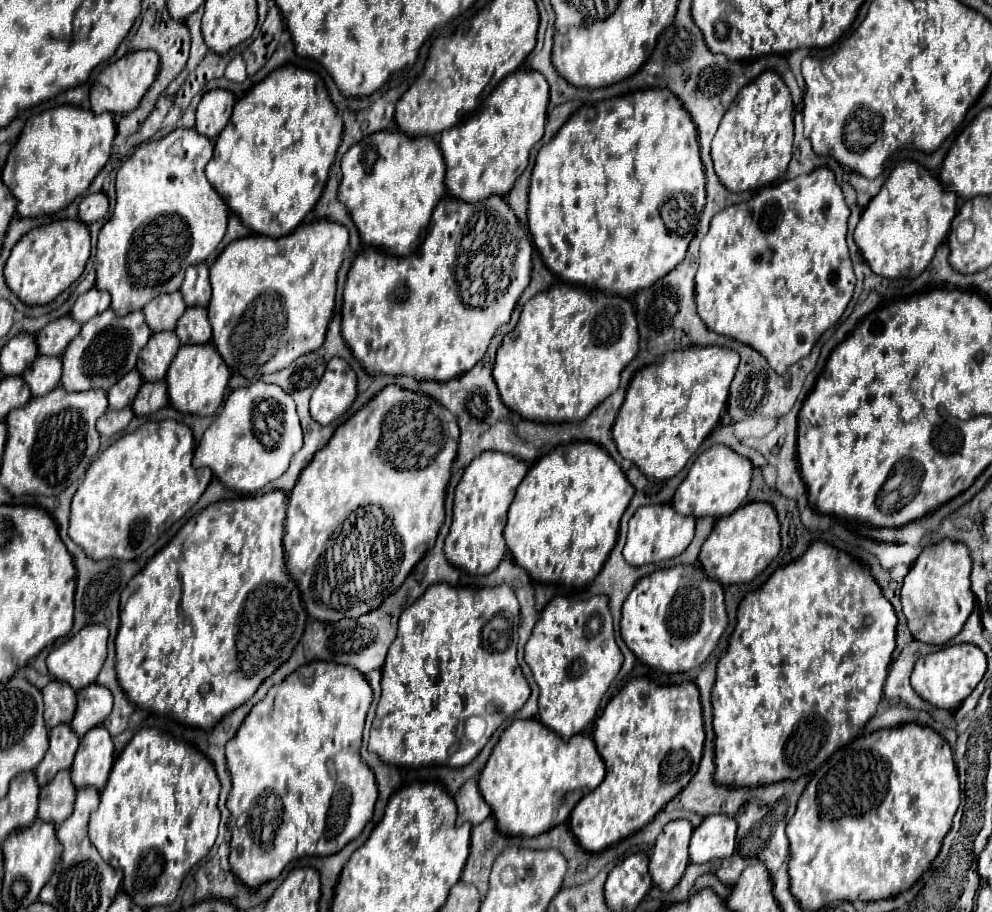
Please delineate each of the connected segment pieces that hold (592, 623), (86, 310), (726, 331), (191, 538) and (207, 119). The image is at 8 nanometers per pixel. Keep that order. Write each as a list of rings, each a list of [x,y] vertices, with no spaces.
[[[603,594],[593,596],[585,602],[571,602],[563,596],[553,598],[541,612],[541,618],[533,626],[531,638],[525,644],[525,662],[531,666],[533,678],[541,688],[539,696],[541,722],[547,728],[555,730],[555,734],[559,734],[561,738],[571,738],[579,734],[595,718],[603,694],[607,692],[609,684],[613,682],[623,664],[623,654],[613,634],[613,618],[607,606],[607,598],[603,598]]]
[[[91,288],[89,292],[81,294],[71,310],[71,318],[85,324],[89,322],[93,316],[105,312],[111,304],[111,296],[105,292],[105,290],[97,290],[97,288]]]
[[[829,166],[767,186],[751,200],[721,210],[701,242],[701,262],[695,276],[697,314],[707,328],[759,350],[779,374],[805,358],[819,336],[839,322],[853,296],[855,276],[845,242],[849,214],[845,194]]]
[[[273,490],[267,494],[255,494],[255,496],[239,496],[233,500],[219,500],[215,504],[209,504],[205,510],[201,510],[197,516],[189,518],[189,522],[175,534],[175,538],[159,550],[147,566],[131,578],[131,582],[123,590],[121,598],[121,626],[115,640],[117,648],[117,678],[123,686],[125,694],[141,708],[147,708],[151,712],[165,712],[175,716],[179,722],[197,726],[197,728],[211,728],[215,726],[225,714],[239,708],[243,702],[247,702],[259,684],[271,676],[287,658],[291,656],[293,648],[297,646],[299,638],[303,636],[303,626],[307,620],[307,610],[303,610],[303,602],[299,598],[299,588],[295,586],[295,580],[285,570],[285,548],[283,548],[283,534],[285,534],[285,508],[287,496],[281,490]]]
[[[211,90],[203,94],[197,106],[197,124],[195,130],[207,138],[215,138],[231,118],[235,106],[235,96],[229,90]]]

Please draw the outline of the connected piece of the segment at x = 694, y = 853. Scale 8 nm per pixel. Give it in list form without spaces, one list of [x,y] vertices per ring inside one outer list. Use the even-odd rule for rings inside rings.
[[[715,814],[703,818],[703,822],[693,830],[689,856],[691,862],[703,864],[711,860],[729,858],[735,850],[737,822],[733,816]]]

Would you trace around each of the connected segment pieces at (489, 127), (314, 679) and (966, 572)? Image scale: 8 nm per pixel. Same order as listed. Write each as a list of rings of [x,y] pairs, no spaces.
[[[515,70],[487,98],[485,108],[469,120],[445,130],[439,146],[445,158],[445,184],[451,196],[479,202],[491,194],[507,196],[519,174],[527,168],[529,150],[543,138],[547,120],[549,84],[535,70]]]
[[[309,662],[289,674],[279,686],[253,706],[235,738],[227,742],[227,768],[233,788],[227,800],[231,810],[231,870],[251,890],[275,880],[283,868],[303,856],[329,856],[357,838],[373,816],[377,782],[361,760],[361,734],[373,690],[365,676],[347,664]]]
[[[943,538],[941,542],[923,548],[901,588],[903,614],[915,640],[941,646],[961,632],[969,614],[975,610],[975,594],[969,586],[971,566],[973,562],[963,542]]]

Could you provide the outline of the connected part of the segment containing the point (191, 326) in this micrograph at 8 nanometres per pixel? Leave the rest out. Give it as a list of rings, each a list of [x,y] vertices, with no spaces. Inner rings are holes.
[[[189,306],[179,318],[175,334],[181,344],[207,344],[211,340],[211,324],[207,318],[207,308]]]

